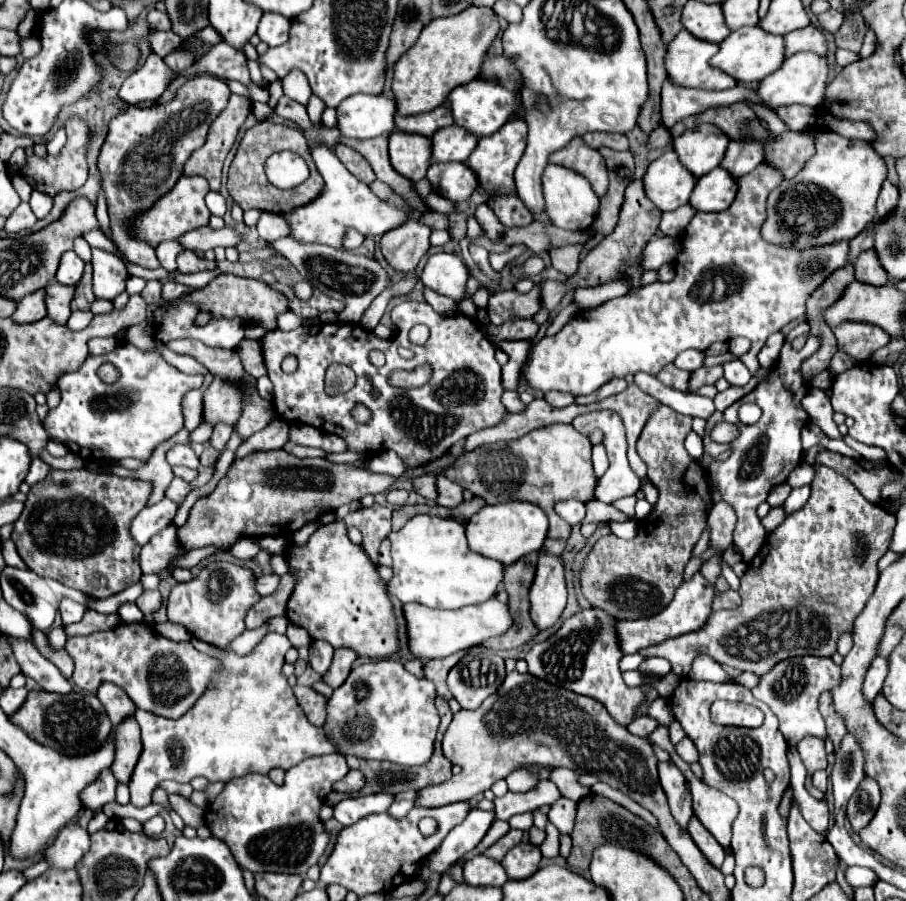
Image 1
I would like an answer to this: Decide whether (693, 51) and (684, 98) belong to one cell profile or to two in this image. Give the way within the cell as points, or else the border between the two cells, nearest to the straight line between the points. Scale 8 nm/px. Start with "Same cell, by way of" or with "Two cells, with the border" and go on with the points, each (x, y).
Two cells, with the border (667, 80), (669, 80), (669, 82), (672, 83), (672, 85), (678, 87), (706, 91), (725, 91), (734, 88), (737, 84)

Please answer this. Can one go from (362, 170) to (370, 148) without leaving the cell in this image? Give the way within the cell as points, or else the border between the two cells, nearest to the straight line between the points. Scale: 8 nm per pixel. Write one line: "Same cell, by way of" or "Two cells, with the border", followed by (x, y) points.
Two cells, with the border (340, 141), (361, 153), (372, 166), (377, 178)

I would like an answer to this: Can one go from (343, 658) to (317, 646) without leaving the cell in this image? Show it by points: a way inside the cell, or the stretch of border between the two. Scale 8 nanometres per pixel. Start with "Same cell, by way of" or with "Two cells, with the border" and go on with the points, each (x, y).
Two cells, with the border (322, 676), (325, 676), (326, 671), (328, 671), (328, 669), (330, 668), (330, 665), (333, 661), (335, 650)

